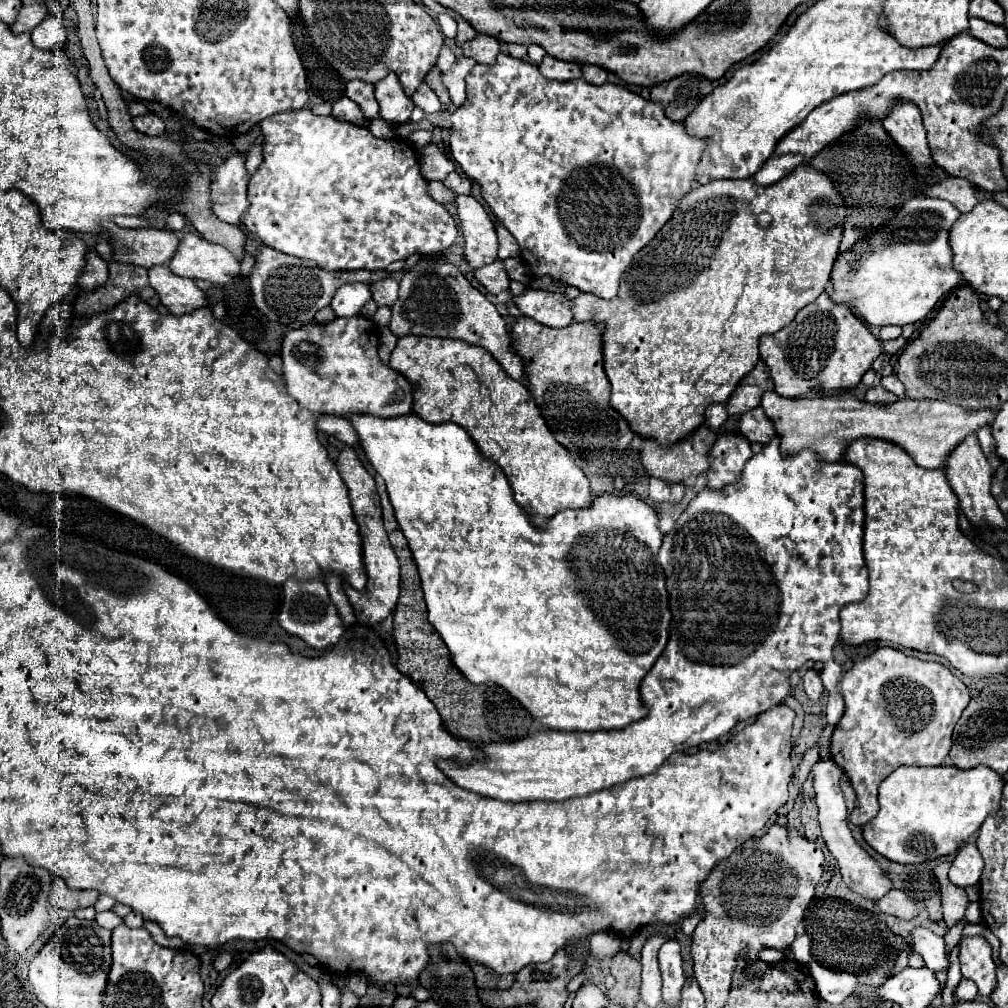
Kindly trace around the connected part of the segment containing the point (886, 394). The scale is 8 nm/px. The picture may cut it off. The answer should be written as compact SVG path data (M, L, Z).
M876 385L876 387L870 387L870 389L868 389L866 401L870 401L870 403L884 403L884 405L886 405L886 403L896 403L898 397L896 397L892 391L888 391L886 387Z

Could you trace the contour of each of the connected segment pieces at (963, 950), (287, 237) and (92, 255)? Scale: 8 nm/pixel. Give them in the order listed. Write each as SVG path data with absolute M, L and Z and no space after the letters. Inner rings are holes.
M964 937L960 941L960 967L966 979L972 979L980 995L994 991L996 963L992 961L992 947L984 937Z
M300 109L300 111L290 111L290 113L280 113L280 115L272 115L270 119L260 123L266 143L264 143L264 161L262 165L256 169L256 173L250 177L248 183L248 211L242 215L242 223L246 225L246 229L256 235L264 245L270 245L272 249L292 255L292 257L300 257L300 259L312 259L316 261L322 269L326 271L356 271L356 269L386 269L392 261L400 261L406 259L408 255L414 253L440 253L446 251L456 235L458 235L458 227L454 217L446 211L444 205L436 203L434 199L428 197L426 187L428 181L422 177L420 173L420 165L416 159L414 149L400 139L376 139L368 127L360 127L354 123L346 123L346 121L338 121L332 115L328 117L318 117L314 115L310 109Z
M88 251L86 253L86 267L82 271L80 287L82 289L90 289L90 287L98 287L98 283L104 283L108 279L108 265L106 261L96 253L96 251Z

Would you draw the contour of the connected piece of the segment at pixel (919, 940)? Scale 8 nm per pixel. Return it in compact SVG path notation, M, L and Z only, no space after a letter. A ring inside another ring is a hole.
M916 927L912 933L914 951L924 957L924 963L932 971L948 971L950 967L950 951L946 949L944 937L932 933L926 927Z

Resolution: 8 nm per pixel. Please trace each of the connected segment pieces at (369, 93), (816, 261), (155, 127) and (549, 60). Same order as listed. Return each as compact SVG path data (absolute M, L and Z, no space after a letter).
M352 79L346 85L344 93L350 97L366 117L376 117L379 114L379 105L374 96L374 85L360 81L360 79Z
M802 163L798 165L790 175L780 179L774 185L762 187L754 183L752 177L746 179L722 179L714 181L710 185L700 185L694 187L678 205L674 215L666 221L666 225L658 231L658 235L634 255L632 265L626 269L618 295L610 301L598 299L588 293L580 293L572 301L572 313L574 321L592 321L592 323L602 323L602 353L604 353L604 371L606 377L612 385L612 395L610 395L610 405L630 423L630 429L644 439L654 439L660 445L672 445L678 443L680 439L686 439L690 433L694 433L702 423L704 423L704 413L706 407L712 403L726 403L730 395L734 393L736 385L740 379L754 369L754 365L760 359L758 353L758 341L762 335L772 335L780 331L782 327L790 325L796 317L796 313L806 307L808 303L816 301L816 297L826 289L826 283L830 281L830 267L838 255L840 249L840 239L842 239L842 229L846 221L846 203L830 175Z
M144 115L144 117L134 117L134 127L144 133L144 135L162 135L164 133L164 121L158 115Z
M546 55L542 59L538 69L540 69L540 73L546 79L554 79L554 81L572 81L572 79L580 79L582 77L582 71L580 71L578 63L560 61L560 59L554 59L550 55Z

